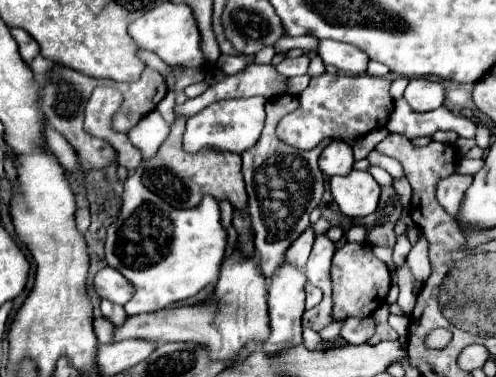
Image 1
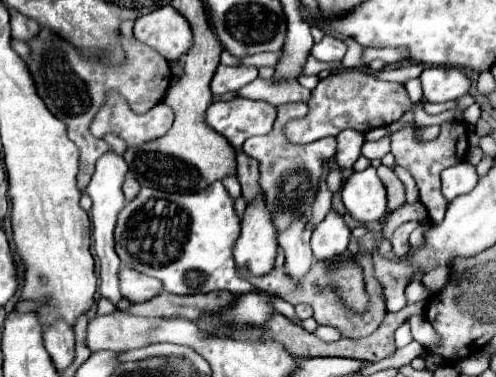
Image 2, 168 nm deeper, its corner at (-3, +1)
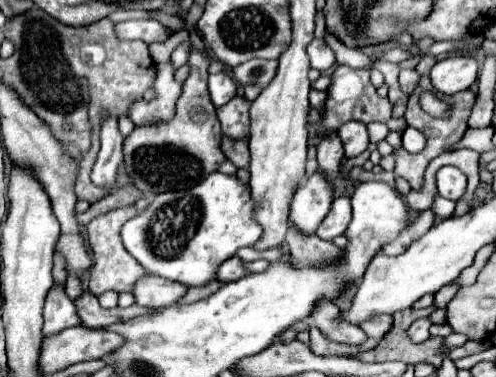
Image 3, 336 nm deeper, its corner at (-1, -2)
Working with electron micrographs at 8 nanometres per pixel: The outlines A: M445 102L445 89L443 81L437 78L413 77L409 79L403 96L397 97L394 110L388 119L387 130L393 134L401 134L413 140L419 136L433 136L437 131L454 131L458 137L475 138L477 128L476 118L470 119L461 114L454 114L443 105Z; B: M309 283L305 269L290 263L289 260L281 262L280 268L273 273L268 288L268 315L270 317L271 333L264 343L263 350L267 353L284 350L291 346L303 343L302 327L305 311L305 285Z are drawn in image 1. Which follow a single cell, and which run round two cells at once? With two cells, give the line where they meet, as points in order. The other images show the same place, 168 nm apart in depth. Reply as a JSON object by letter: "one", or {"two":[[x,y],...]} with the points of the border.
{"A":{"two":[[402,97],[416,111],[433,110],[442,104]]},"B":"one"}

